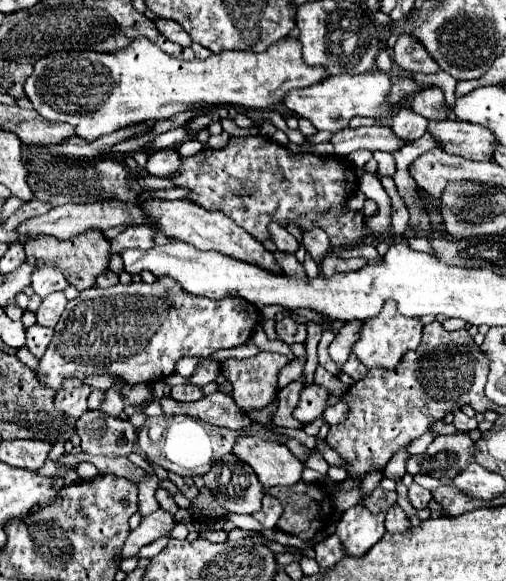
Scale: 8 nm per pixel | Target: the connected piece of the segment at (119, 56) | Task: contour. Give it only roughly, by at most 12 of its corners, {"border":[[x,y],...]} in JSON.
{"border":[[301,41],[169,57],[59,51],[33,109],[93,141],[187,109],[269,109],[325,81]]}

